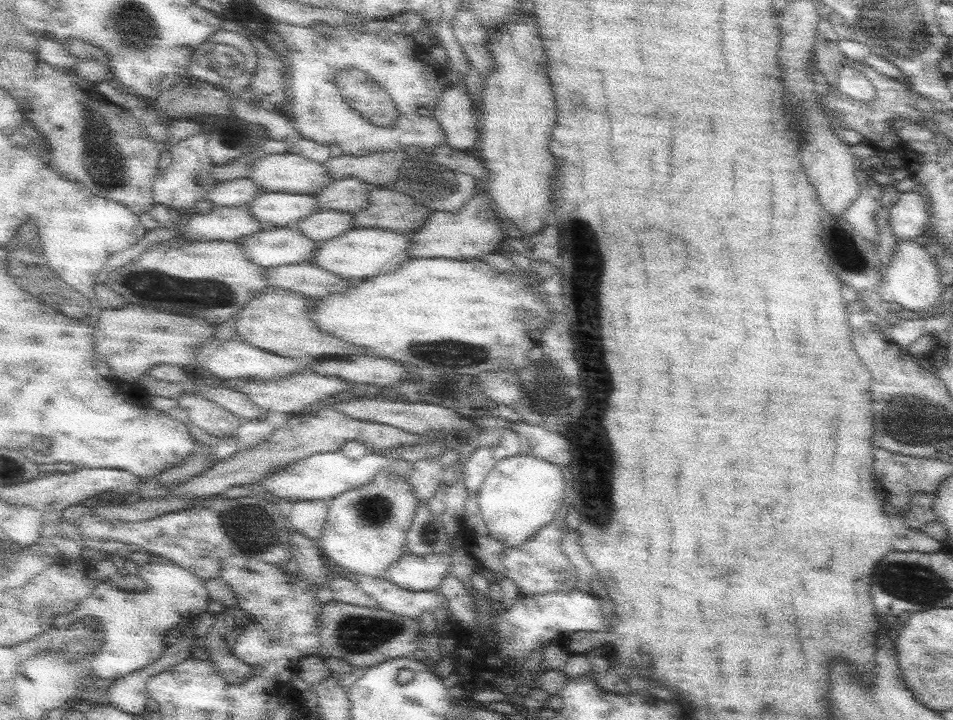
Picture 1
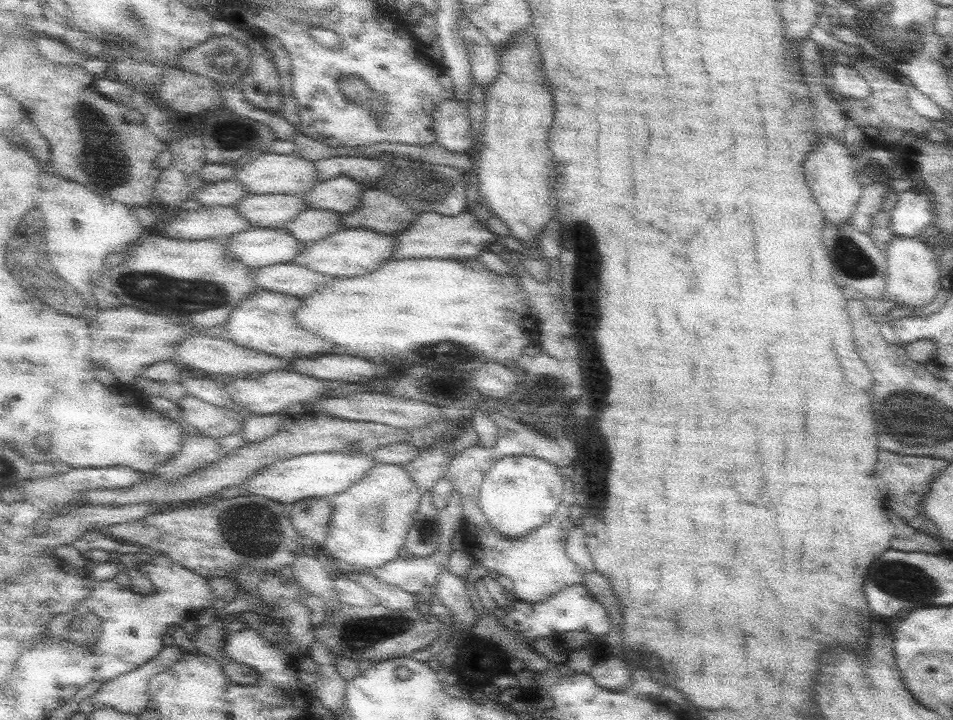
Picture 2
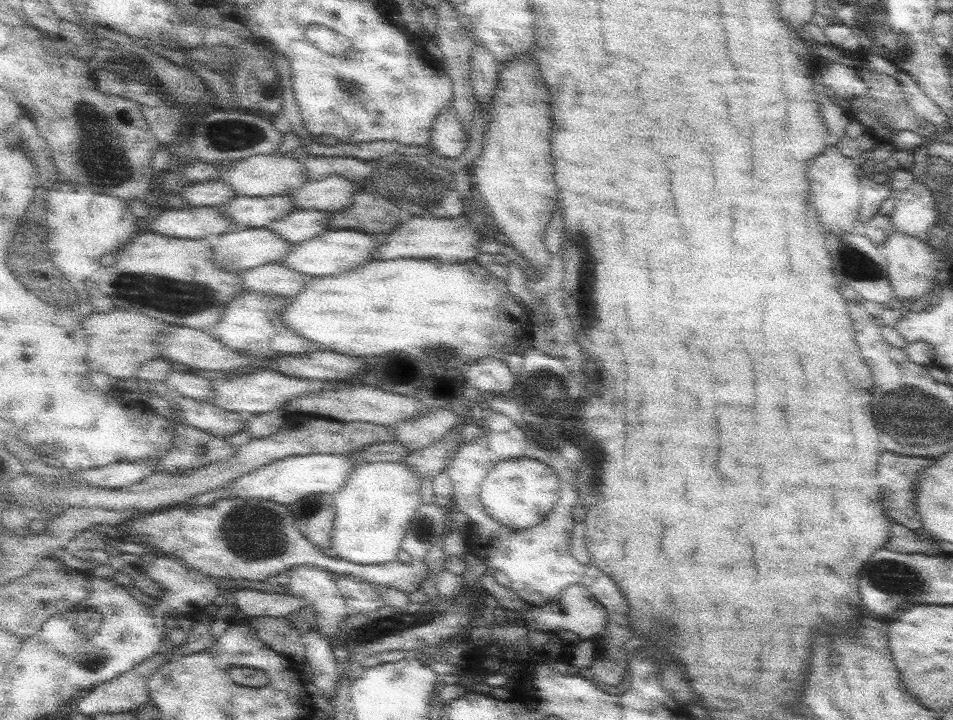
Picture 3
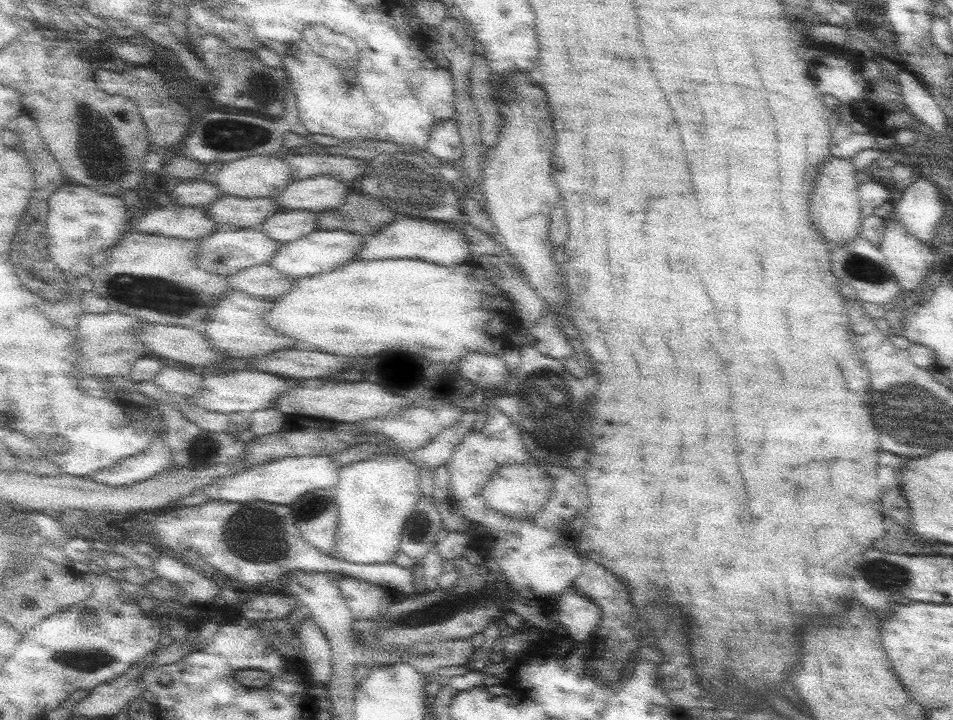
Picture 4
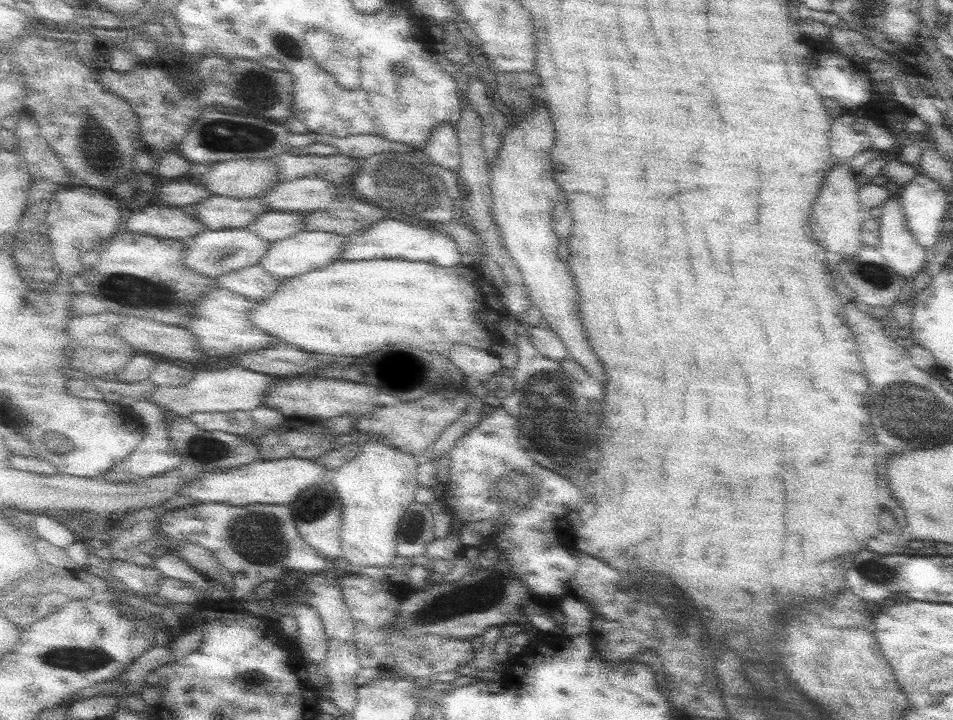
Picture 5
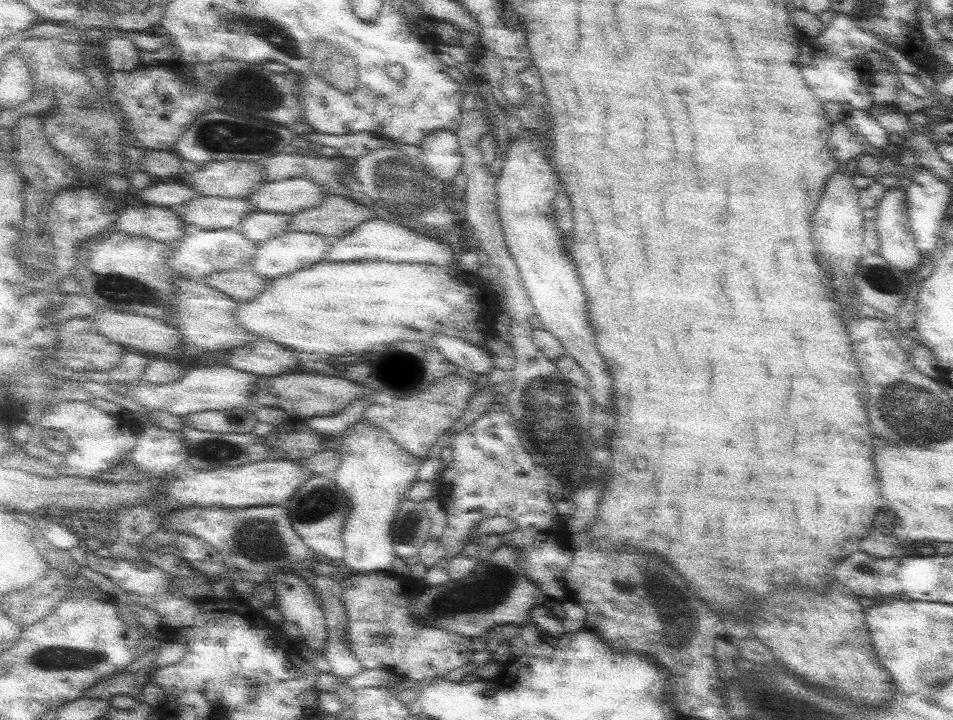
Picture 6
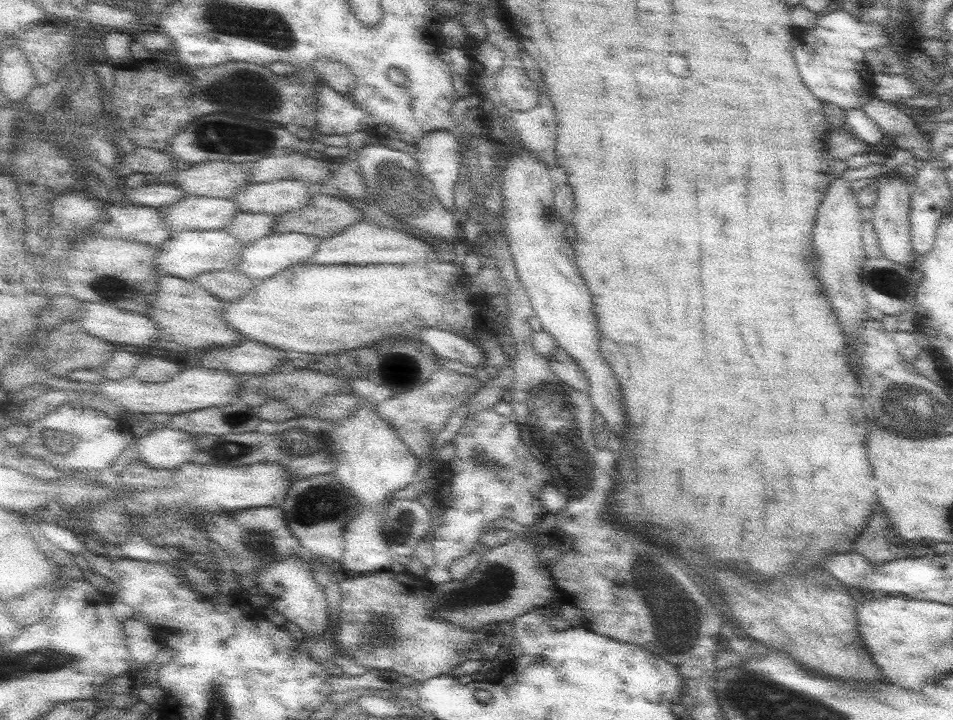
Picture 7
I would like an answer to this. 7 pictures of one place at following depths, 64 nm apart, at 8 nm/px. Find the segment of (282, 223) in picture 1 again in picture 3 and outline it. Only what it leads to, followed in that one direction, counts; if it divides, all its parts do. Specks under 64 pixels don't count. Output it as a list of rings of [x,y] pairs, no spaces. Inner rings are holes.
[[[236,195],[233,200],[219,206],[232,220],[232,230],[266,228],[275,224],[297,209],[293,198],[288,195],[249,197]]]

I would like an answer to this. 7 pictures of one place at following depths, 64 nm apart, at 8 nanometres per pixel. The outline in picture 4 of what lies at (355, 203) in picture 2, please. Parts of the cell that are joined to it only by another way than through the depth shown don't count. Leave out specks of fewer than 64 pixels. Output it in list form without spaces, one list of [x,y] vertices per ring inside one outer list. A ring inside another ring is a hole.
[[[334,176],[298,180],[274,197],[281,210],[311,210],[317,213],[336,210],[346,202],[351,190]]]

